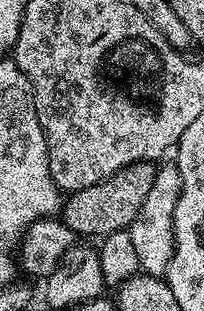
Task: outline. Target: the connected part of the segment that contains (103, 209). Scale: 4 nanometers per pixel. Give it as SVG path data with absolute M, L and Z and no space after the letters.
M137 160L134 164L116 170L108 178L96 182L96 186L84 186L84 190L69 193L60 209L62 223L82 238L101 238L129 229L140 206L144 206L144 198L148 198L148 190L152 190L155 171L155 165L151 161Z

